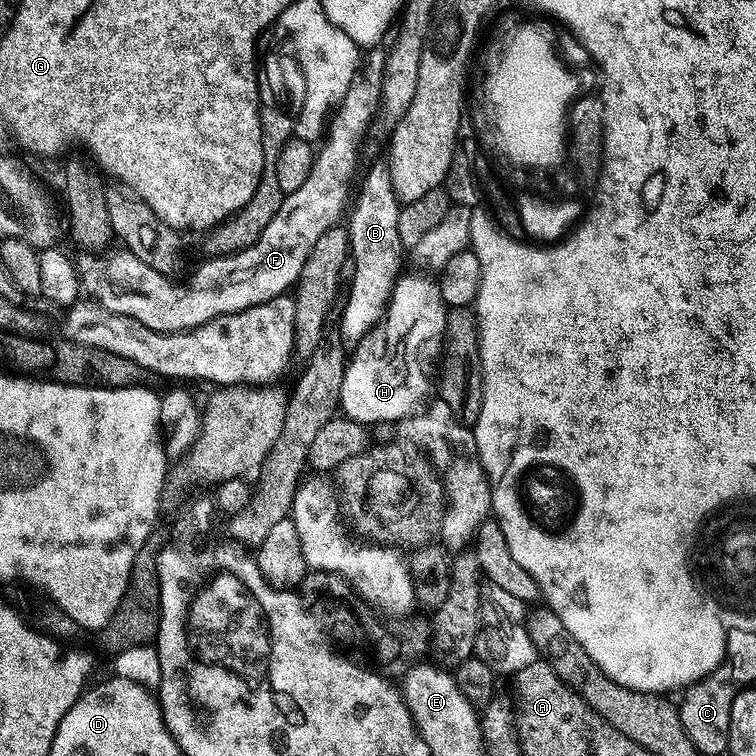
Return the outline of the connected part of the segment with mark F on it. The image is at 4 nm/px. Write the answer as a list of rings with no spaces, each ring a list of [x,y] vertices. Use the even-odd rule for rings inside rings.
[[[364,74],[352,79],[350,90],[346,90],[342,102],[334,109],[326,135],[319,145],[321,148],[315,149],[306,182],[302,182],[298,190],[285,195],[278,214],[270,218],[270,226],[262,230],[258,242],[239,252],[217,255],[217,260],[203,261],[199,265],[200,280],[196,280],[196,288],[200,288],[200,296],[196,296],[196,300],[200,300],[200,316],[196,316],[196,320],[206,323],[218,315],[258,306],[287,293],[295,285],[302,274],[302,266],[306,266],[306,258],[310,258],[310,250],[314,250],[314,242],[318,242],[326,230],[337,227],[349,207],[350,193],[357,179],[356,167],[360,164],[360,147],[372,119],[382,108],[380,83],[379,79],[371,80]]]

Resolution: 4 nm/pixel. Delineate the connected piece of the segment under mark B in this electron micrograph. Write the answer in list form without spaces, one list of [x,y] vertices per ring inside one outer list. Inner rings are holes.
[[[387,163],[370,165],[364,181],[362,180],[363,176],[358,184],[350,215],[347,217],[349,220],[346,220],[350,268],[353,268],[353,272],[352,285],[348,288],[348,301],[345,302],[344,313],[340,316],[340,332],[345,336],[345,341],[352,340],[351,342],[359,342],[380,322],[388,296],[392,293],[397,276],[402,272],[402,249],[398,238],[398,214],[401,203],[394,194],[394,182],[390,182]]]

